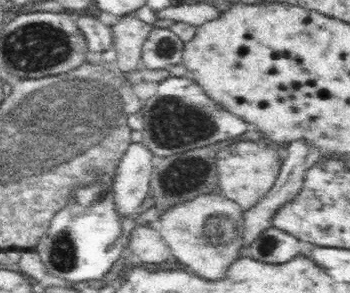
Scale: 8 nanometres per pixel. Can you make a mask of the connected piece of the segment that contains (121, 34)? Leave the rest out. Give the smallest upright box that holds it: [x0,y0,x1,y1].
[111,16,153,74]

